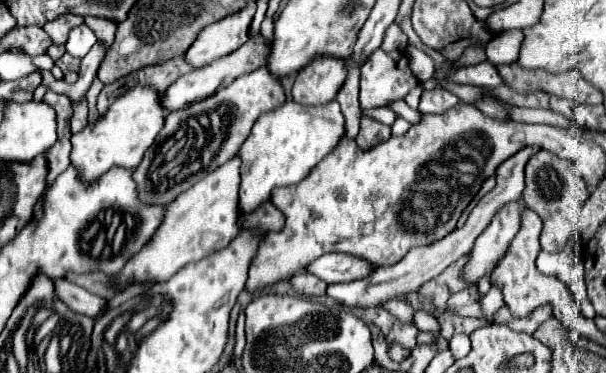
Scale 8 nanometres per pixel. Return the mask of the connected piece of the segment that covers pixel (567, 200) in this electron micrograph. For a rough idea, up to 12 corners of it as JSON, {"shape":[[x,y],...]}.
{"shape":[[549,151],[525,167],[523,201],[543,221],[541,249],[563,251],[589,197]]}

